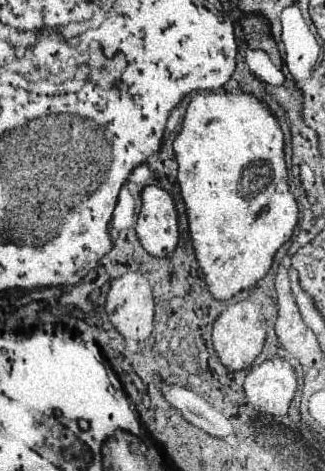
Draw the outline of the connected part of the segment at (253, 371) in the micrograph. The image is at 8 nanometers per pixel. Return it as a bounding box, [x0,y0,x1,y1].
[244,358,296,414]

